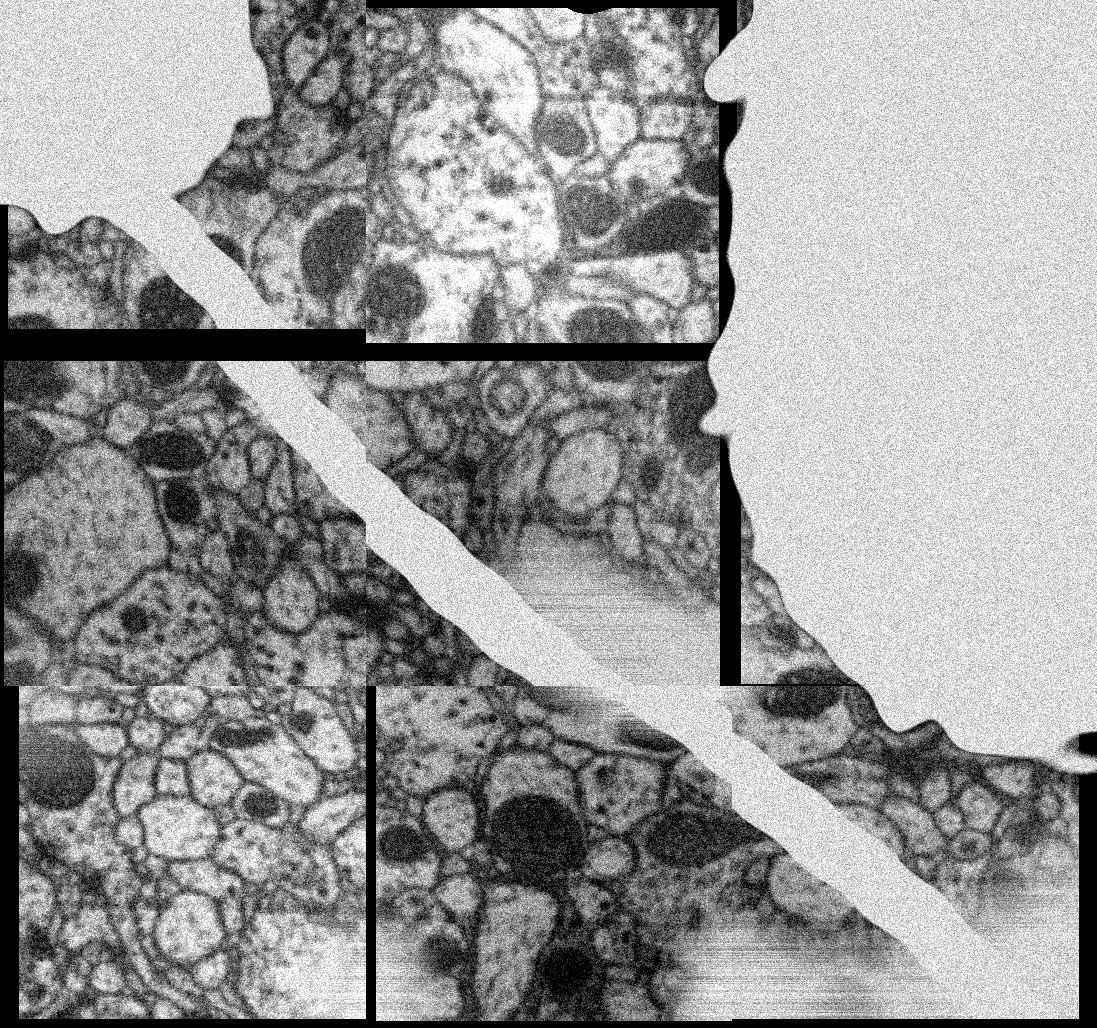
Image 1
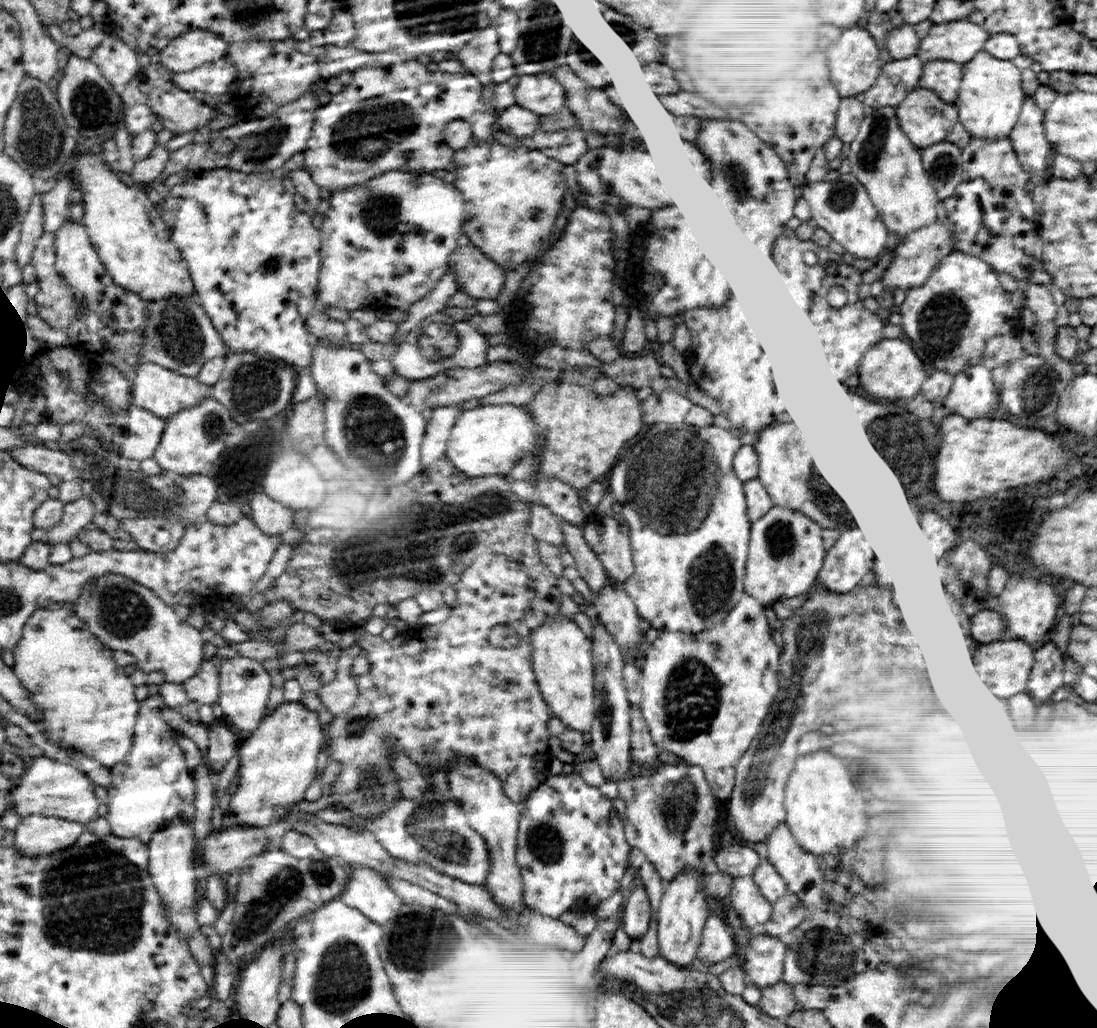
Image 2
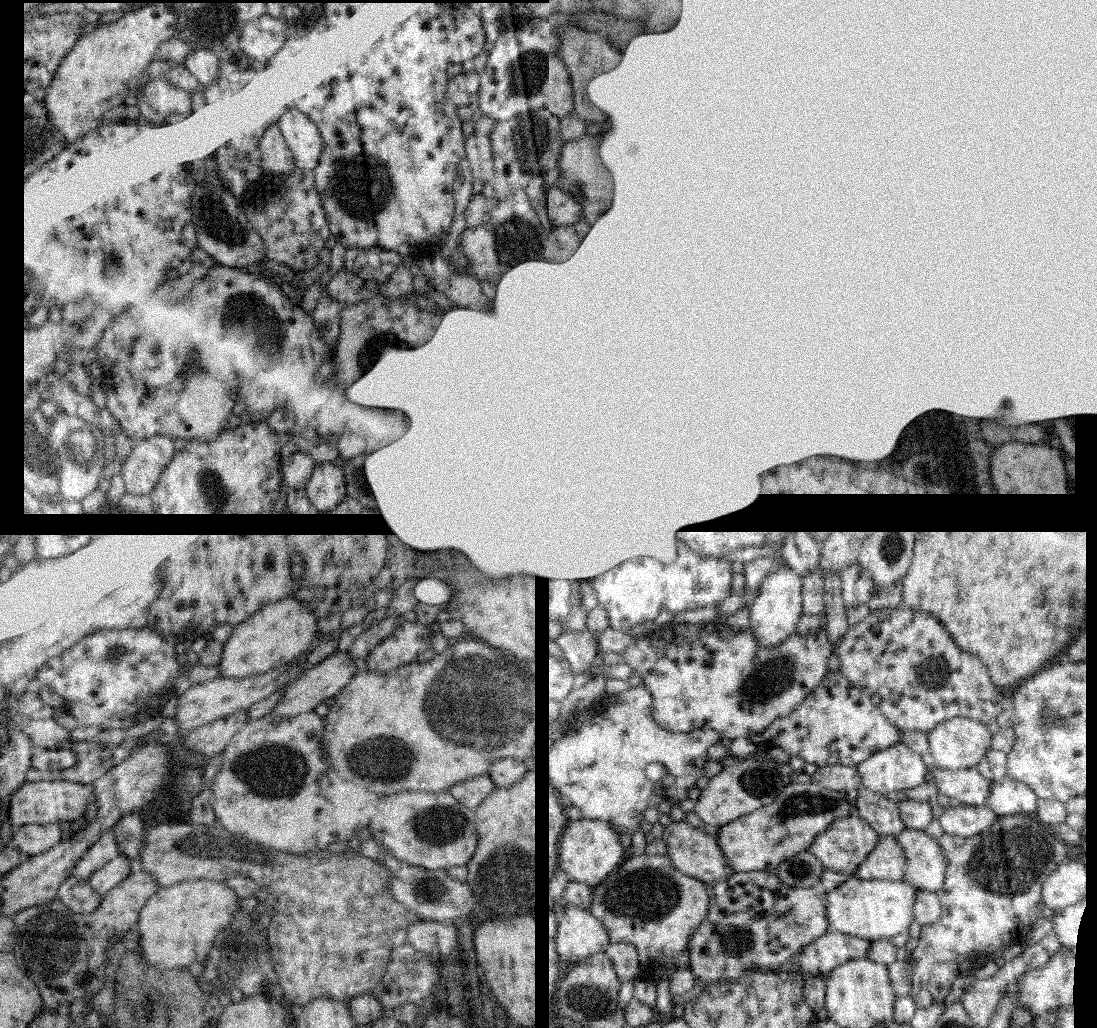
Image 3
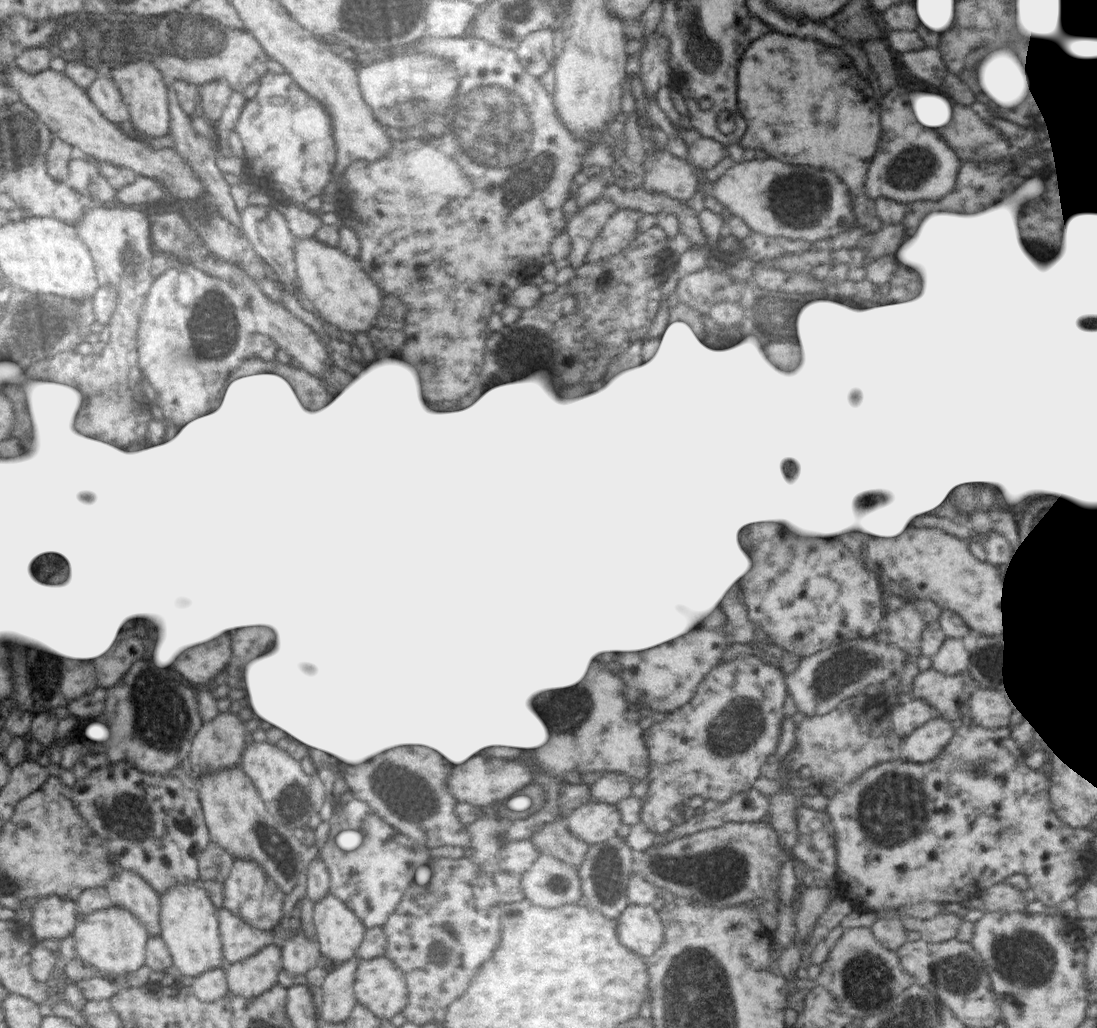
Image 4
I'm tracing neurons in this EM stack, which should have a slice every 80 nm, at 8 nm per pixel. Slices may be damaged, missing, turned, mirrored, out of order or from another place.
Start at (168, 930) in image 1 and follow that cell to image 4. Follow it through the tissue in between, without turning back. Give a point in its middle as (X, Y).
(112, 941)

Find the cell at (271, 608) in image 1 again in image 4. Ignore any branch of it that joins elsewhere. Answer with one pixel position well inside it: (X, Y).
(479, 782)

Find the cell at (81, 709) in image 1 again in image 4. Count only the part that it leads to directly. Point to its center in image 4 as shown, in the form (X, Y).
(338, 1003)

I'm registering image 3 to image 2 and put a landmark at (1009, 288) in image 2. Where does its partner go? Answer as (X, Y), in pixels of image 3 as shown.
(689, 952)

